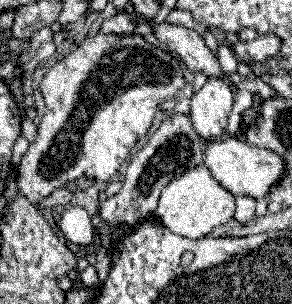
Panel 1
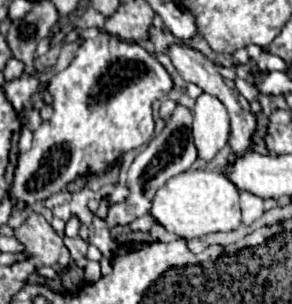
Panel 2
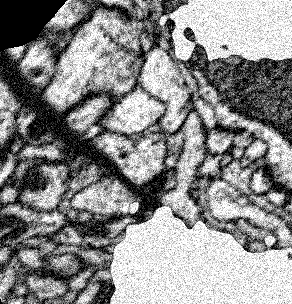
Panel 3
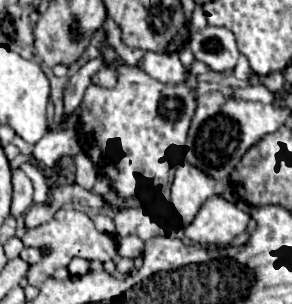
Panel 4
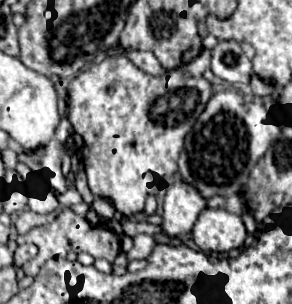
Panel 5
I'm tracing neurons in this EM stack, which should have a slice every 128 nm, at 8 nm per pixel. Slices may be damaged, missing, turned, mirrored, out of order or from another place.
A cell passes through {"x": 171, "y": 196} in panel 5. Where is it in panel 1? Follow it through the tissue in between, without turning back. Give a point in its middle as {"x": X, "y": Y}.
{"x": 210, "y": 109}

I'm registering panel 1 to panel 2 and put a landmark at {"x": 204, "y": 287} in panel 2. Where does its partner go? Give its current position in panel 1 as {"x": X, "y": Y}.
{"x": 202, "y": 290}

